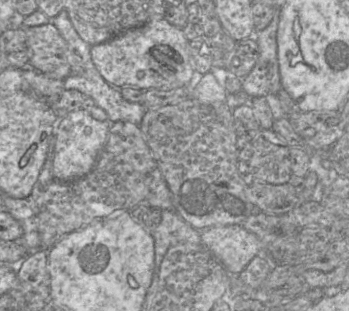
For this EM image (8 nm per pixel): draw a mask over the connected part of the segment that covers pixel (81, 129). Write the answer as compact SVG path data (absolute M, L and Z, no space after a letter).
M85 110L69 112L58 119L55 125L52 174L55 180L70 182L87 175L93 168L109 134L111 122L94 119Z

